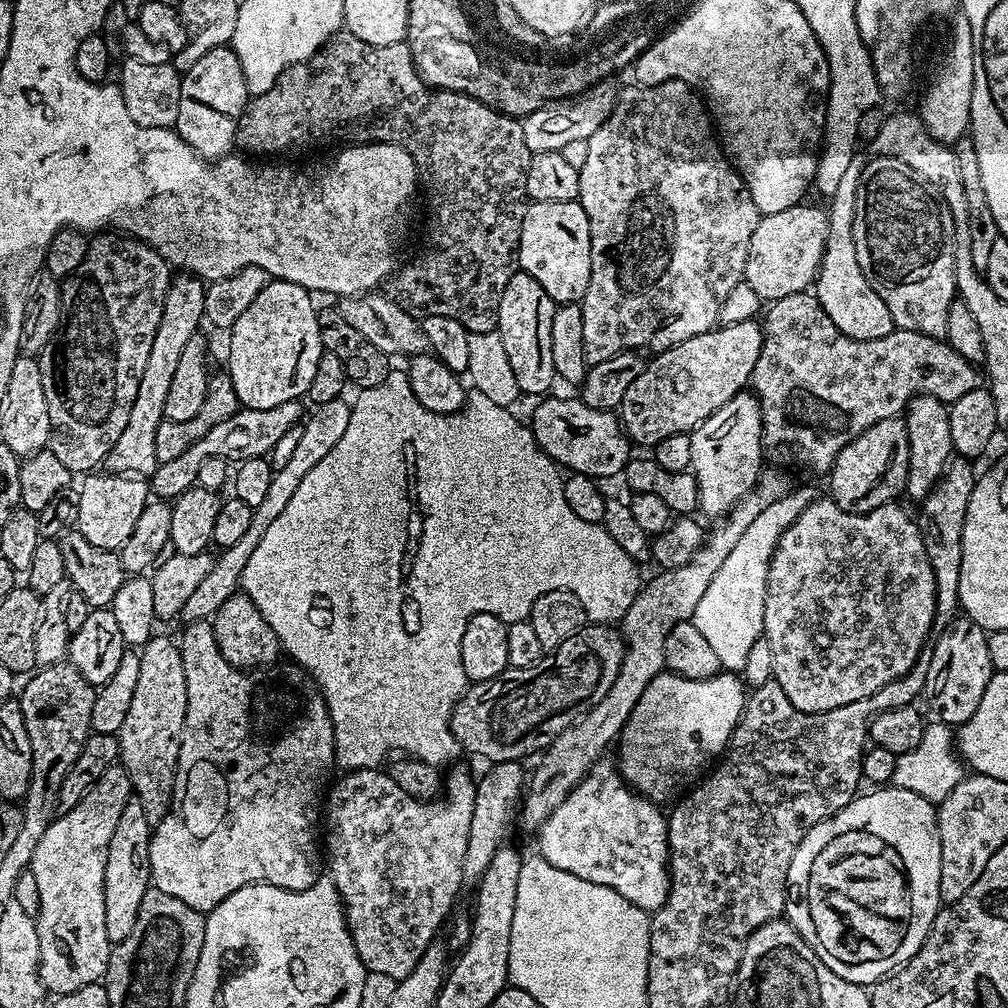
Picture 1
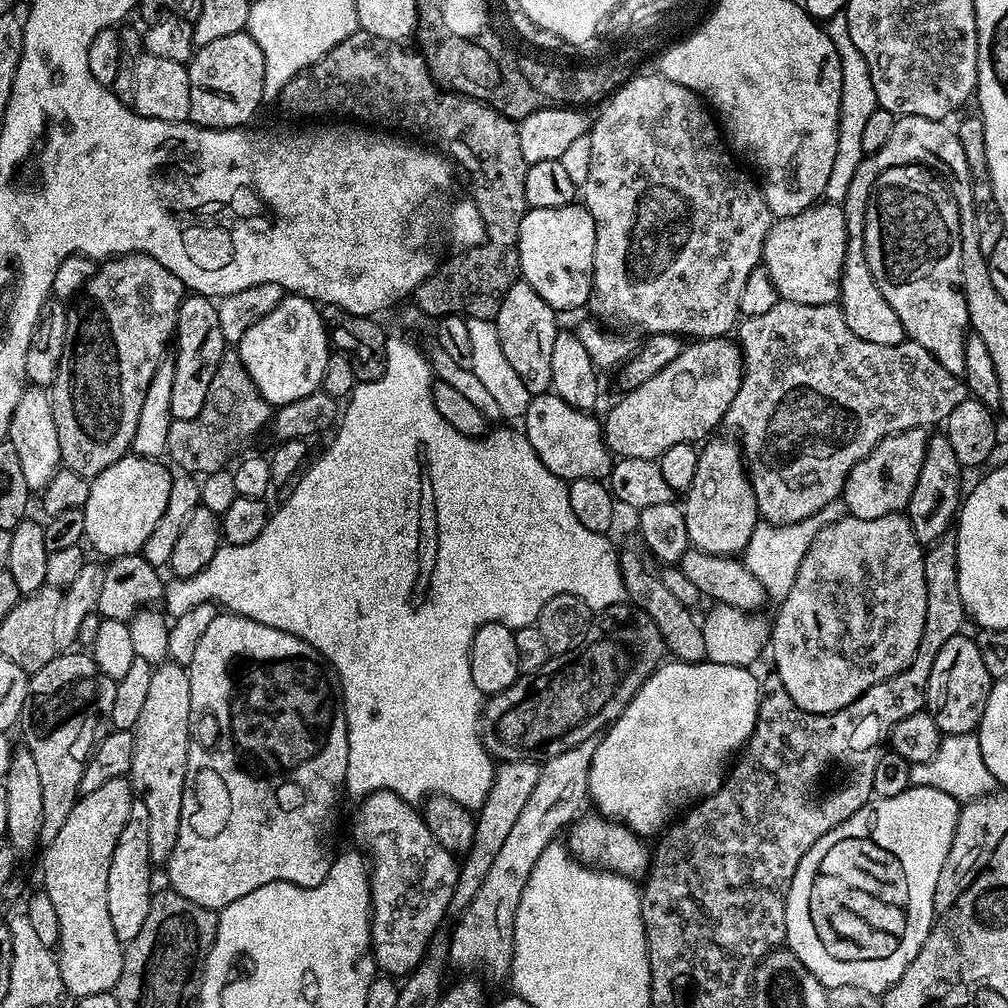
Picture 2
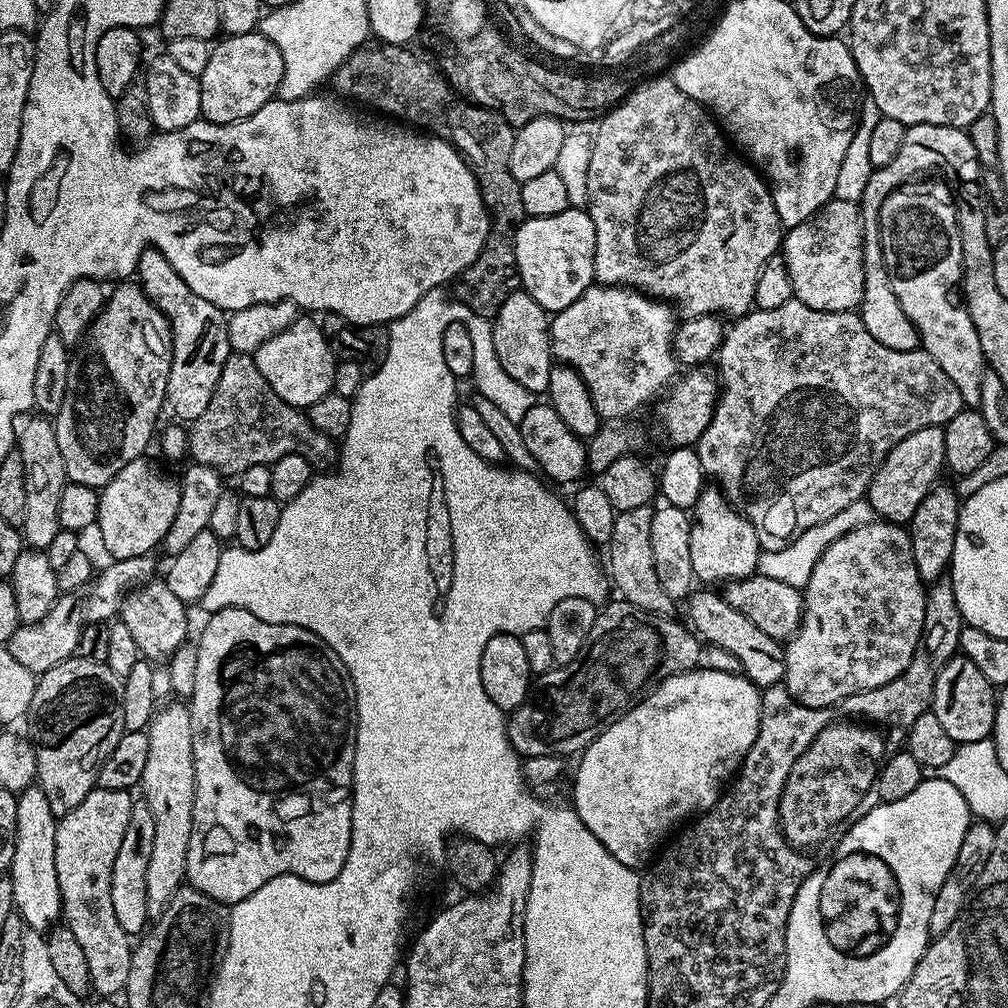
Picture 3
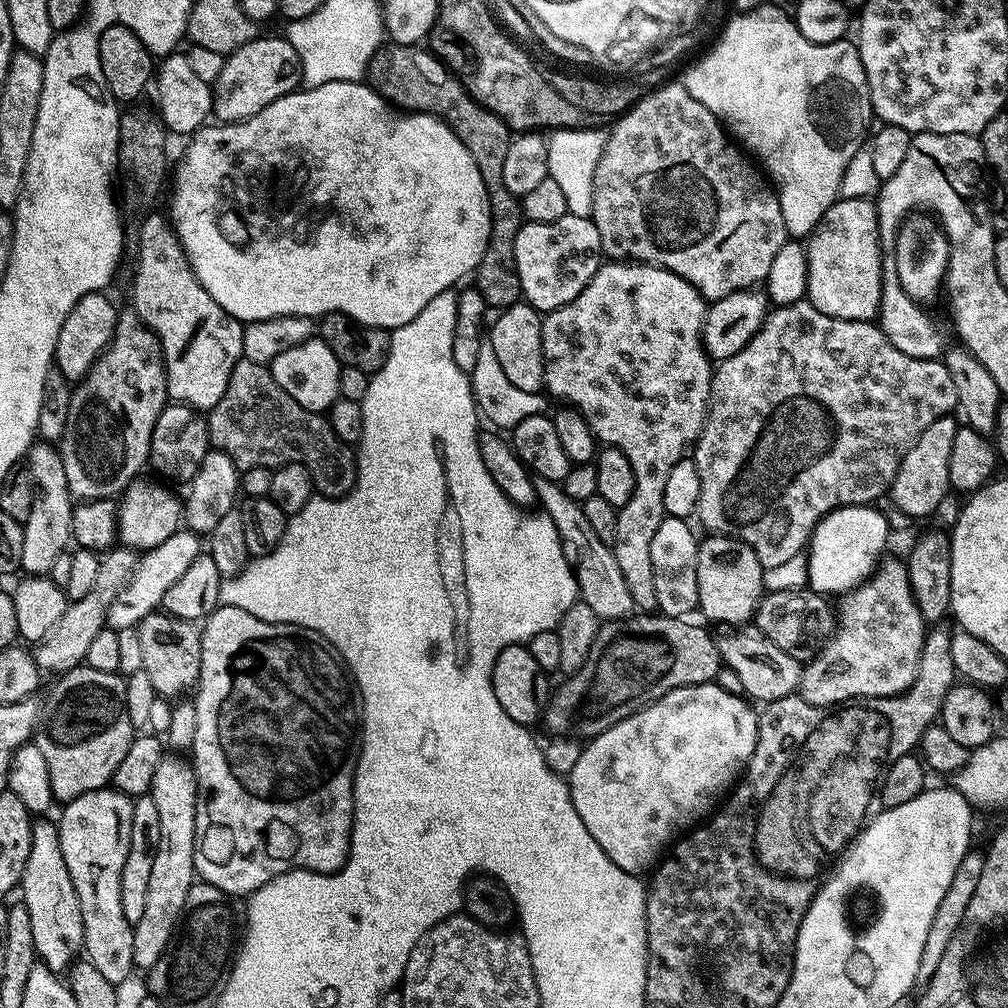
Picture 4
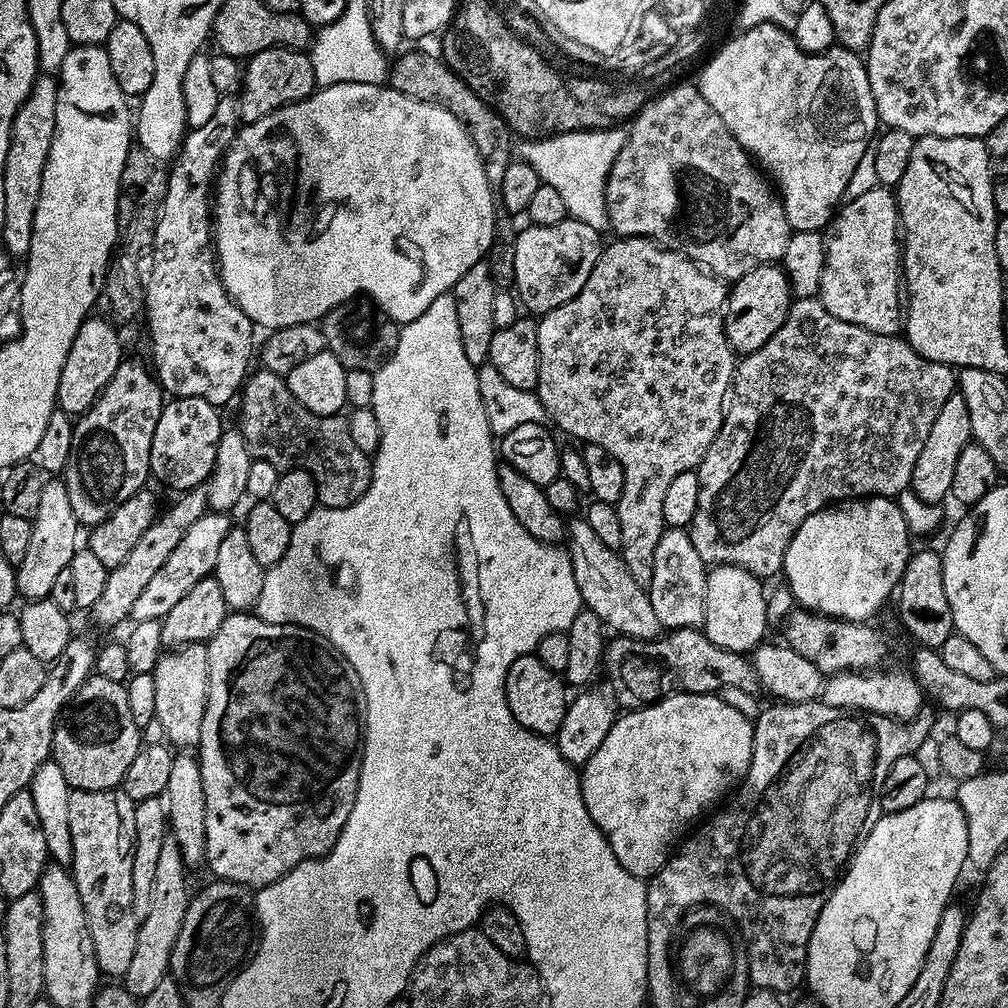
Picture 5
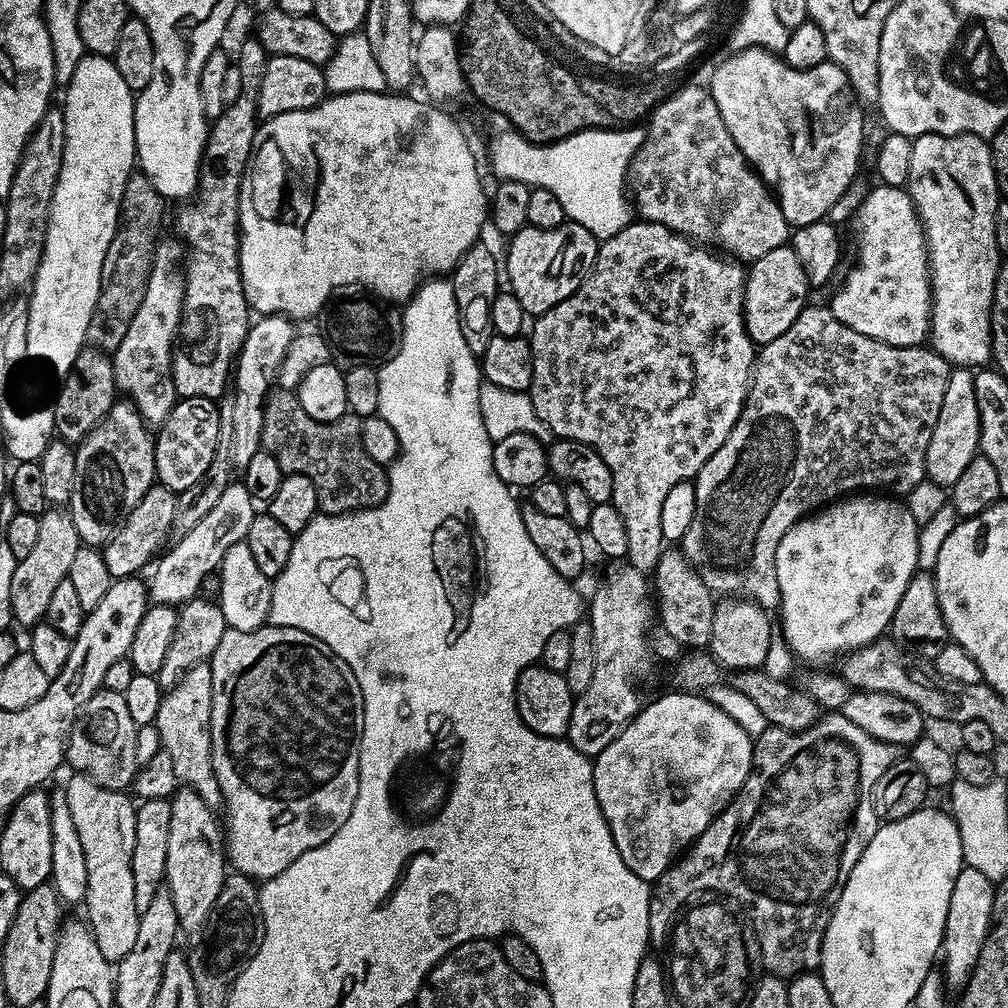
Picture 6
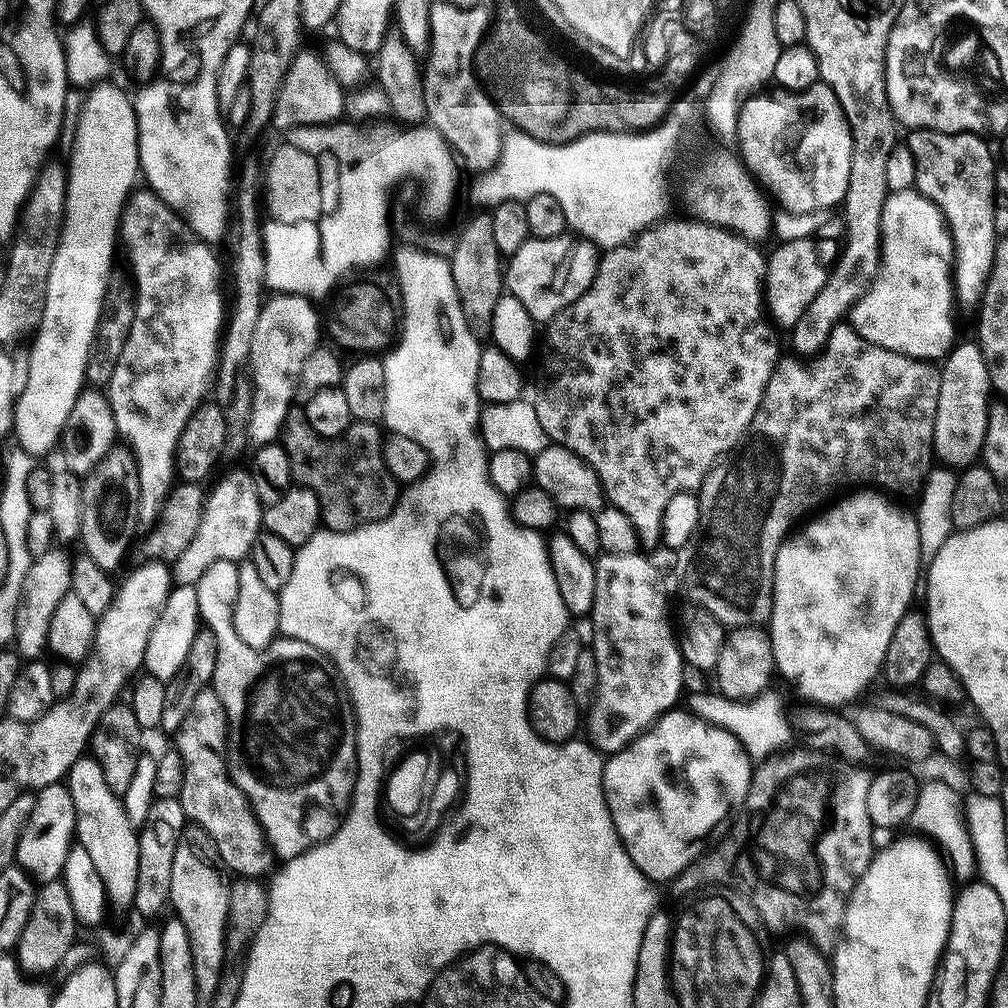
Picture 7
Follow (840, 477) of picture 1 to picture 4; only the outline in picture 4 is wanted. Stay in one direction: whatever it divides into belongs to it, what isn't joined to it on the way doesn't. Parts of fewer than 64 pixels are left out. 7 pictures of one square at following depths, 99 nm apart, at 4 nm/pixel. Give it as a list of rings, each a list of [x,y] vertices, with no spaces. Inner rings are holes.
[[[949,414],[930,422],[926,431],[905,451],[890,489],[890,497],[896,503],[895,511],[917,518],[928,516],[936,507],[939,509],[943,505],[944,497],[950,492],[950,449],[954,446],[954,434],[958,427],[955,419],[955,415]]]

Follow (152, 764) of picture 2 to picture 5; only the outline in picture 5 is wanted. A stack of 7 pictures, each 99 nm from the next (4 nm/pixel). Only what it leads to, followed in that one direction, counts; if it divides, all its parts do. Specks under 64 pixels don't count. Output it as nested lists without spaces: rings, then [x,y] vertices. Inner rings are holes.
[[[169,834],[162,842],[154,883],[150,889],[150,910],[146,910],[146,918],[139,921],[138,938],[134,942],[134,958],[130,958],[130,966],[126,966],[122,977],[123,987],[134,997],[148,996],[150,990],[154,990],[154,986],[158,986],[158,982],[162,982],[169,975],[168,963],[172,957],[174,942],[178,942],[178,930],[182,930],[182,918],[186,918],[190,899],[184,871],[186,865],[180,848]]]

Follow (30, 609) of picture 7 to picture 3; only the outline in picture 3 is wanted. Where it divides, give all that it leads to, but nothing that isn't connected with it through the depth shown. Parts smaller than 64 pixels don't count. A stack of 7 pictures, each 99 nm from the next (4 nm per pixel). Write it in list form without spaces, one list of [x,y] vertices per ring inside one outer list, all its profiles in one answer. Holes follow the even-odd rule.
[[[33,410],[14,418],[14,448],[22,454],[22,466],[26,466],[26,518],[22,535],[28,548],[47,550],[54,542],[54,534],[62,531],[58,522],[58,501],[68,475],[62,462],[62,450],[58,450],[56,426],[49,417]]]

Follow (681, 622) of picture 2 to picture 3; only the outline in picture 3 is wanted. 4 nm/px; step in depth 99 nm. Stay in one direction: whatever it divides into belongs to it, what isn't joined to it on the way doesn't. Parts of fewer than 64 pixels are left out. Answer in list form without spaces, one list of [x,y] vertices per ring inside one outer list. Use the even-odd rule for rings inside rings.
[[[651,507],[638,510],[626,510],[616,513],[614,530],[610,533],[610,542],[606,546],[606,575],[611,587],[618,591],[619,599],[630,602],[642,610],[652,612],[655,616],[671,617],[674,602],[666,590],[662,590],[662,582],[658,582],[658,570],[654,570],[654,546],[650,546],[650,522],[653,509]]]

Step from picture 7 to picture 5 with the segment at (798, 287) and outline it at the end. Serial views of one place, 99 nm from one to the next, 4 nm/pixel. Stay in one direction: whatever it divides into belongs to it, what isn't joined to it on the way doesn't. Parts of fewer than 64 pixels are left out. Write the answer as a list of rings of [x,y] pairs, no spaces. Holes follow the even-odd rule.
[[[779,263],[758,266],[741,280],[735,281],[728,293],[724,317],[724,333],[733,352],[747,354],[766,346],[766,342],[774,338],[778,326],[786,322],[793,299],[792,284]]]

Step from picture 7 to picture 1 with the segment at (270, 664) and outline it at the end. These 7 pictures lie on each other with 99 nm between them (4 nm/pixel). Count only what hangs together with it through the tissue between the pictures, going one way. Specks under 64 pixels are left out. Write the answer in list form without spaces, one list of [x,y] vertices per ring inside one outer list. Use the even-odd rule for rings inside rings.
[[[207,620],[184,624],[182,630],[184,633],[178,636],[178,643],[182,654],[182,670],[186,670],[186,722],[176,763],[172,805],[168,808],[164,821],[155,825],[150,842],[151,883],[158,890],[162,890],[162,894],[171,894],[173,898],[186,902],[186,906],[205,914],[217,908],[227,896],[234,894],[234,890],[242,890],[242,886],[247,884],[273,884],[291,892],[306,890],[314,886],[322,876],[322,832],[318,825],[322,820],[322,797],[329,783],[328,771],[336,764],[333,722],[329,718],[324,696],[321,695],[315,680],[295,662],[287,662],[288,664],[282,662],[251,670],[236,668],[230,662],[226,662],[222,650],[218,650],[218,642],[211,623]]]

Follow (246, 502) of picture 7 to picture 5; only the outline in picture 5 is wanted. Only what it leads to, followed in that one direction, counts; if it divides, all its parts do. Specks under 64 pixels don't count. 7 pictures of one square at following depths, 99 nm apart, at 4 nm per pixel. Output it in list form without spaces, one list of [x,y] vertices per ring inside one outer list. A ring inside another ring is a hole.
[[[205,512],[186,534],[178,546],[174,546],[174,552],[170,558],[166,558],[158,574],[150,578],[150,582],[142,589],[142,594],[138,594],[132,607],[131,619],[138,620],[158,620],[163,621],[166,614],[170,614],[170,609],[198,582],[206,576],[213,575],[216,563],[218,562],[218,546],[222,544],[222,538],[226,538],[230,527],[229,517],[222,512]]]

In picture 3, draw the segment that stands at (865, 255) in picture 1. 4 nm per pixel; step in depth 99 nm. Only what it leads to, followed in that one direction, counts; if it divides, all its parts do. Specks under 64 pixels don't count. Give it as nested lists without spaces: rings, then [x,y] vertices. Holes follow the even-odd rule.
[[[916,178],[909,183],[895,188],[882,202],[882,210],[880,211],[880,237],[882,238],[882,258],[886,262],[886,270],[890,276],[890,286],[894,290],[894,298],[898,298],[898,306],[902,306],[906,318],[910,318],[910,322],[916,327],[919,347],[923,351],[928,352],[930,358],[934,358],[934,362],[938,362],[938,366],[942,366],[942,371],[946,374],[946,378],[950,378],[950,382],[954,382],[954,386],[958,386],[958,394],[962,394],[964,405],[972,410],[979,409],[982,376],[986,369],[982,342],[978,342],[978,330],[970,318],[967,307],[963,303],[956,304],[955,298],[952,297],[952,291],[955,288],[957,291],[958,285],[961,283],[964,270],[964,251],[962,250],[962,238],[960,237],[960,224],[956,221],[956,205],[952,189],[940,178]]]

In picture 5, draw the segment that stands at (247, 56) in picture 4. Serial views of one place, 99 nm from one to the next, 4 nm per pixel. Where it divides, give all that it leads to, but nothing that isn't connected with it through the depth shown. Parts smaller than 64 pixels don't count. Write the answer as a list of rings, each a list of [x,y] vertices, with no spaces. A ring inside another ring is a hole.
[[[275,47],[264,49],[247,58],[242,68],[242,104],[248,107],[249,121],[259,119],[268,112],[278,111],[280,107],[307,100],[318,85],[314,78],[312,57],[307,51],[294,47]]]

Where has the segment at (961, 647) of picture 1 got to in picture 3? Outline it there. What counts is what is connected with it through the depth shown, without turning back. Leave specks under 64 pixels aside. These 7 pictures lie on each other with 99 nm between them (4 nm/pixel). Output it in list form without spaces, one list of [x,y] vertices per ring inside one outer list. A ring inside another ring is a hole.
[[[954,655],[942,666],[934,682],[931,712],[938,723],[946,729],[946,734],[956,745],[979,742],[991,737],[996,721],[997,689],[982,675],[982,670],[970,662],[970,658]]]

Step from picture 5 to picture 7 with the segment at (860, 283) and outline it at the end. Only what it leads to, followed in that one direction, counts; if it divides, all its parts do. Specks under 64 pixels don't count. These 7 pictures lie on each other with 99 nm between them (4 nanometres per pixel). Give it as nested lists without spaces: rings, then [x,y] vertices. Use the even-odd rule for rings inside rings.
[[[915,187],[910,190],[889,192],[882,206],[880,223],[880,265],[871,285],[858,298],[850,313],[852,328],[866,342],[894,350],[898,354],[913,356],[919,360],[940,362],[954,347],[952,308],[954,309],[954,281],[952,265],[952,236],[934,202],[926,199]]]

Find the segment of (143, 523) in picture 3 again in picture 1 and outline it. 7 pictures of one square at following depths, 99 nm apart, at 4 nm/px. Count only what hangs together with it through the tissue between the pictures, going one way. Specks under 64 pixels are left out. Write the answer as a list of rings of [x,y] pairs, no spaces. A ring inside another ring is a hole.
[[[91,473],[83,477],[82,488],[78,490],[78,518],[76,530],[88,542],[99,549],[117,551],[128,540],[134,526],[148,503],[150,490],[147,483],[139,477],[118,476],[113,473]]]

